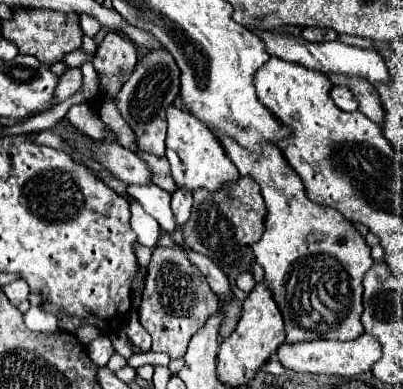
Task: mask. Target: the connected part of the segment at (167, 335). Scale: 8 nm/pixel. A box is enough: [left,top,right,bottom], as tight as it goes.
[140,248,218,358]

